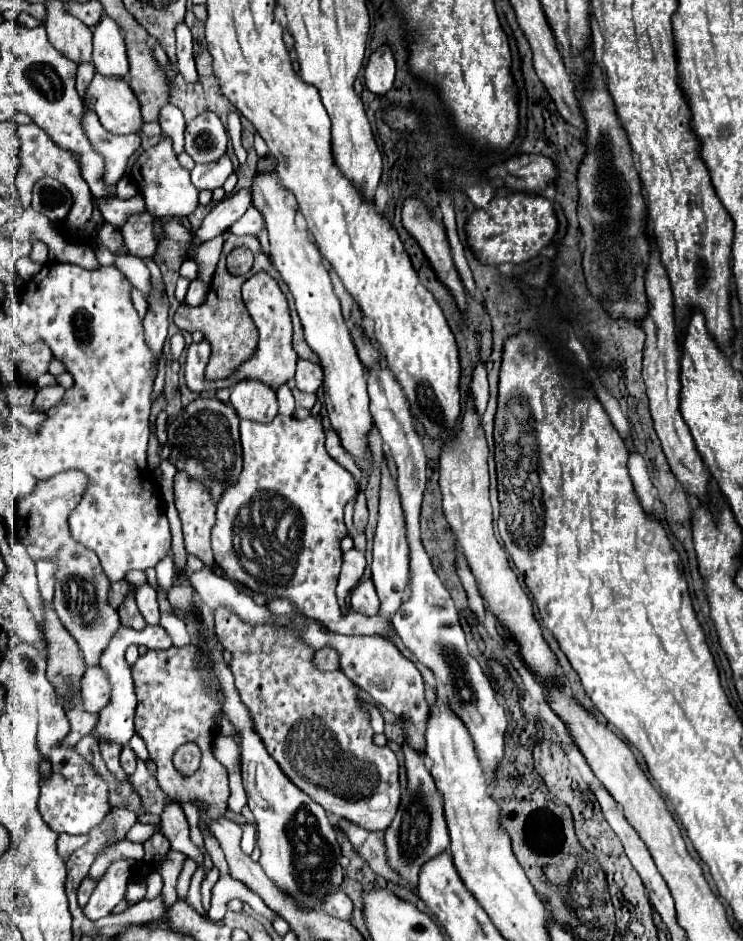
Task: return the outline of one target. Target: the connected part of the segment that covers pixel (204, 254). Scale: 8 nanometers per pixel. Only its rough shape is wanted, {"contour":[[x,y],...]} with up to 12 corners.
{"contour":[[213,238],[195,246],[199,280],[211,282],[219,262],[223,242]]}

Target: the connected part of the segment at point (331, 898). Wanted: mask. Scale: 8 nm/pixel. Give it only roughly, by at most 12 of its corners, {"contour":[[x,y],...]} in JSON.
{"contour":[[341,890],[323,898],[321,910],[349,920],[353,904]]}

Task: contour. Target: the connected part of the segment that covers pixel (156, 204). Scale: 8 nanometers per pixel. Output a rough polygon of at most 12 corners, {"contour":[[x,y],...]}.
{"contour":[[171,138],[143,150],[131,170],[145,210],[187,216],[199,190]]}

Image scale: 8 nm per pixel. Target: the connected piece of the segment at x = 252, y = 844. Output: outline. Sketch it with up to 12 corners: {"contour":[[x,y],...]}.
{"contour":[[254,824],[242,828],[241,849],[250,855],[256,847]]}

